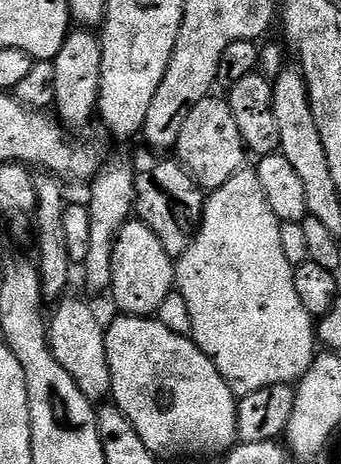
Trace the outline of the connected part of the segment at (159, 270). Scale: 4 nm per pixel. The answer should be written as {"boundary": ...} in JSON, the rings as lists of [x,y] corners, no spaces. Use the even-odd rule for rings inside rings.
{"boundary":[[[128,221],[115,240],[109,290],[109,297],[115,300],[118,312],[128,317],[150,318],[158,314],[161,303],[165,303],[175,288],[175,261],[161,245],[161,239],[157,239],[157,235],[153,235],[153,231],[149,231],[143,221]]]}

